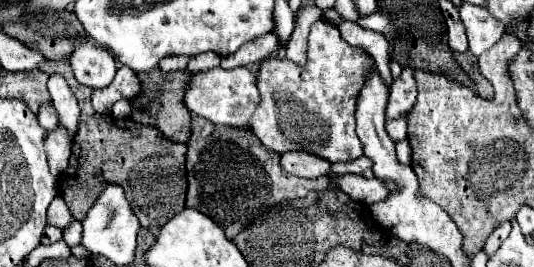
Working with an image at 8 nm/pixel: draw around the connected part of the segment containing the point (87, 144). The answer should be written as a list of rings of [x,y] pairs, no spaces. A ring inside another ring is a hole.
[[[44,61],[38,67],[44,73],[60,73],[70,89],[74,91],[80,105],[78,131],[72,139],[72,155],[68,169],[58,177],[58,195],[66,201],[72,217],[82,221],[88,209],[94,205],[94,199],[102,193],[102,187],[108,183],[120,185],[126,193],[126,199],[136,213],[140,227],[162,227],[176,213],[184,209],[186,199],[186,145],[168,143],[160,139],[156,129],[138,125],[132,119],[116,119],[112,115],[102,115],[94,111],[90,103],[90,87],[76,83],[68,61]],[[156,143],[162,143],[168,151],[156,151]],[[102,171],[102,179],[96,179],[94,173]]]

